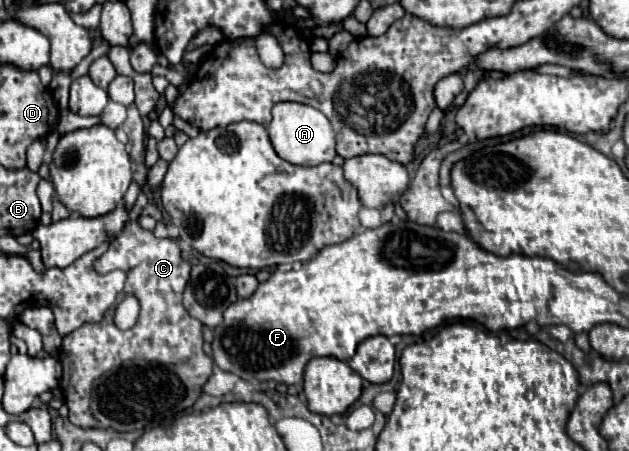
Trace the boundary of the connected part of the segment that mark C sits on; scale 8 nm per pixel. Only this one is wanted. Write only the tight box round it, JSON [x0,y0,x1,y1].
[61,220,213,428]

